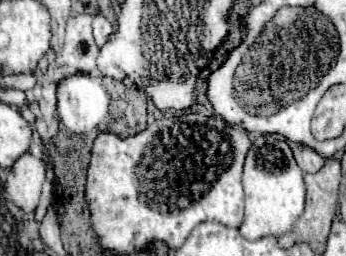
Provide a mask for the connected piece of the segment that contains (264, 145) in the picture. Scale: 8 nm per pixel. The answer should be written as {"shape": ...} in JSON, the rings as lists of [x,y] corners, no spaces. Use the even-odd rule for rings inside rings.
{"shape":[[[259,136],[253,140],[249,154],[245,158],[243,170],[245,188],[245,218],[239,232],[247,240],[257,240],[263,236],[283,236],[293,230],[293,224],[303,214],[305,204],[305,184],[303,172],[297,166],[291,148],[283,140],[271,136]]]}

